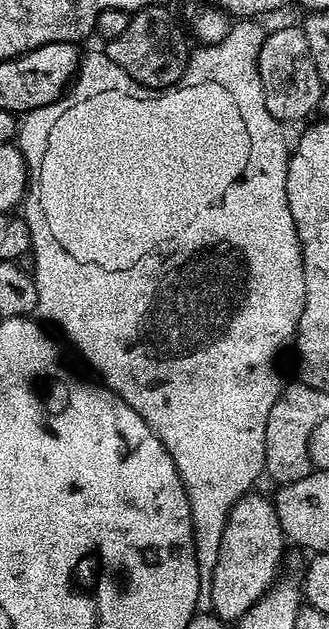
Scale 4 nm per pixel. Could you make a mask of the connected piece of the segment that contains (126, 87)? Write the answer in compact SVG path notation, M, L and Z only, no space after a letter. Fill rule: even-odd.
M240 19L229 28L228 34L213 45L203 45L193 48L188 58L188 66L184 72L184 82L179 85L173 85L171 89L165 89L157 92L154 89L147 89L145 85L139 85L134 79L127 77L118 67L118 63L114 63L114 59L108 57L107 52L92 49L89 53L85 52L80 58L80 72L75 81L72 82L69 90L64 96L59 97L54 103L50 103L46 107L38 107L34 111L23 114L22 120L18 125L18 148L22 156L24 156L24 164L30 170L31 176L28 178L24 200L22 202L22 216L24 222L30 227L30 239L32 240L31 252L34 254L34 276L44 277L44 265L56 265L56 277L60 277L60 273L64 273L64 265L68 265L68 269L72 269L72 265L76 265L76 257L80 257L80 265L84 265L84 269L88 269L88 261L92 261L92 269L96 269L96 265L100 265L100 269L104 269L104 273L100 273L100 281L88 281L88 285L92 285L92 289L88 289L88 333L104 333L104 337L88 337L88 333L76 333L76 337L80 337L75 348L78 353L88 360L88 365L97 373L99 380L103 382L112 392L117 393L124 402L130 407L134 407L134 411L138 411L138 415L142 415L142 419L146 419L146 427L150 427L150 431L154 431L154 435L158 435L158 439L162 443L162 447L166 447L166 451L170 455L170 459L174 459L174 467L178 467L178 475L184 484L184 490L188 496L190 503L190 515L192 516L192 534L194 535L194 547L196 548L196 558L198 559L198 603L196 604L197 613L212 612L212 596L210 595L210 587L214 579L214 567L218 563L218 547L222 547L222 531L226 531L226 523L228 516L232 510L237 498L243 496L253 488L252 485L264 473L264 456L266 455L266 419L270 415L270 407L274 407L274 403L280 397L282 388L282 380L280 381L280 373L276 370L276 356L280 353L280 348L284 344L291 342L296 336L296 328L298 327L298 319L302 315L302 307L306 303L306 275L304 274L304 252L300 246L298 239L298 231L294 227L294 215L290 215L290 203L286 199L286 171L288 170L288 158L290 156L290 145L284 142L284 133L281 126L278 124L274 115L268 114L266 107L266 99L262 91L262 79L258 71L258 55L260 48L266 36L266 29L260 26L261 22L256 19ZM96 321L108 321L108 329L96 329Z

